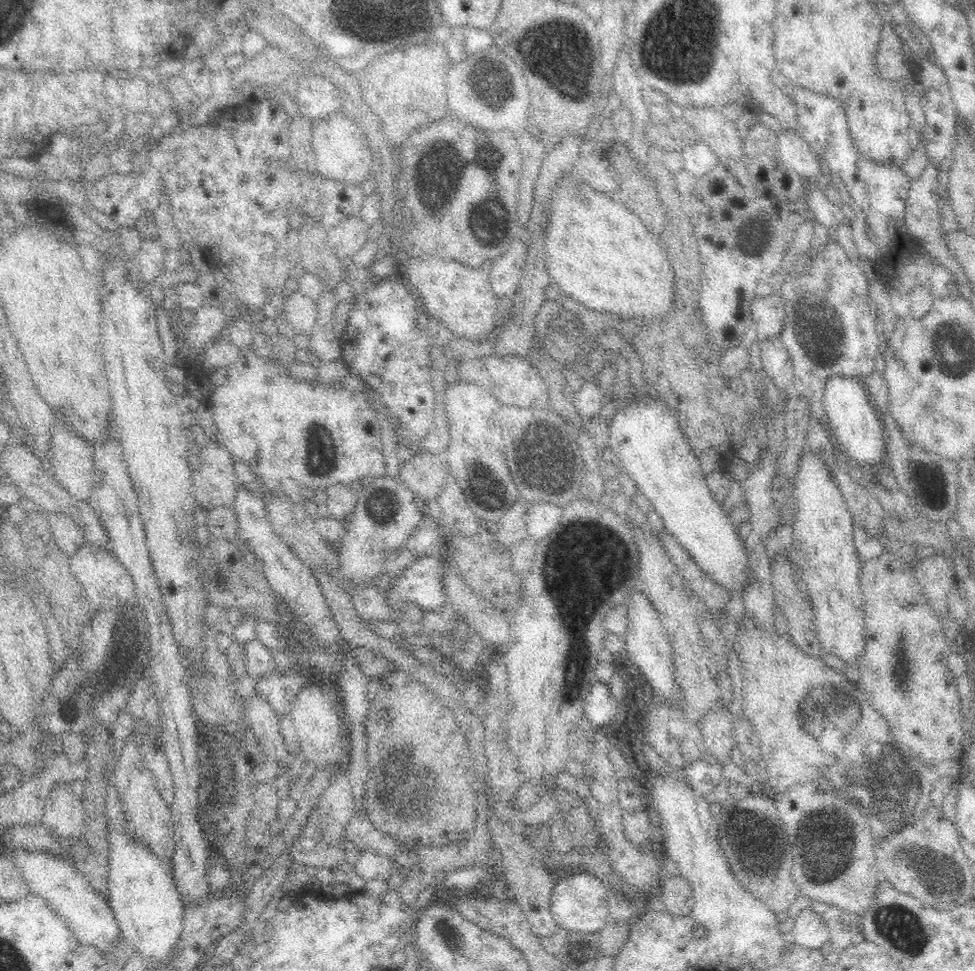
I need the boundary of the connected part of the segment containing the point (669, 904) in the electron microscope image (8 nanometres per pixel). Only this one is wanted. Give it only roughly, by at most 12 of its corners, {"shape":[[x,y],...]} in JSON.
{"shape":[[680,874],[664,876],[659,898],[666,912],[686,918],[693,893]]}

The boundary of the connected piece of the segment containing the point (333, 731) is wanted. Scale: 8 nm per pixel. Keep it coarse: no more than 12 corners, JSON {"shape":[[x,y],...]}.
{"shape":[[318,685],[295,696],[290,716],[314,766],[340,758],[346,732],[335,696]]}

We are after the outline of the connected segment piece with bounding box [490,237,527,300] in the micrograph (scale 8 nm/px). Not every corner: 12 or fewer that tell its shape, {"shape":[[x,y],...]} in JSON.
{"shape":[[511,237],[506,258],[496,262],[490,288],[496,300],[512,298],[522,278],[522,242]]}

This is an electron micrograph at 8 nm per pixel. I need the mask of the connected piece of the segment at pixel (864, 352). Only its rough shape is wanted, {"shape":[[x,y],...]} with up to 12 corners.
{"shape":[[833,242],[788,278],[791,394],[837,466],[866,478],[824,412],[830,376],[873,376],[882,350],[862,272]]}

